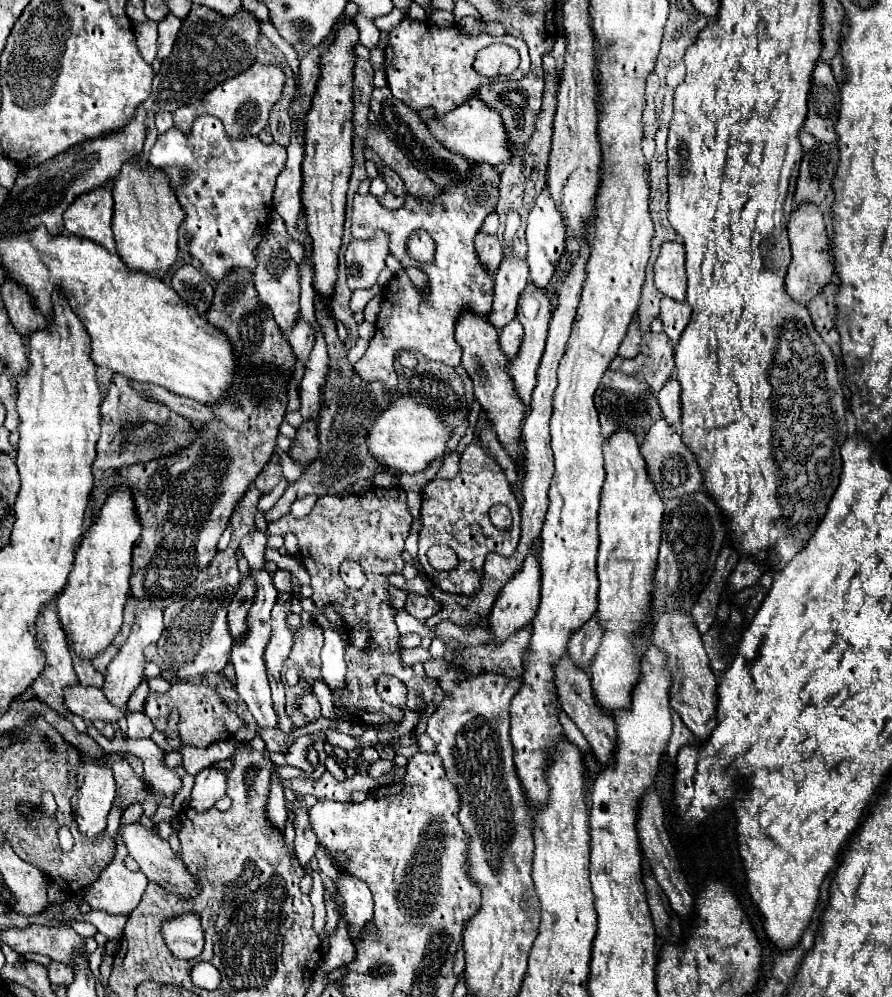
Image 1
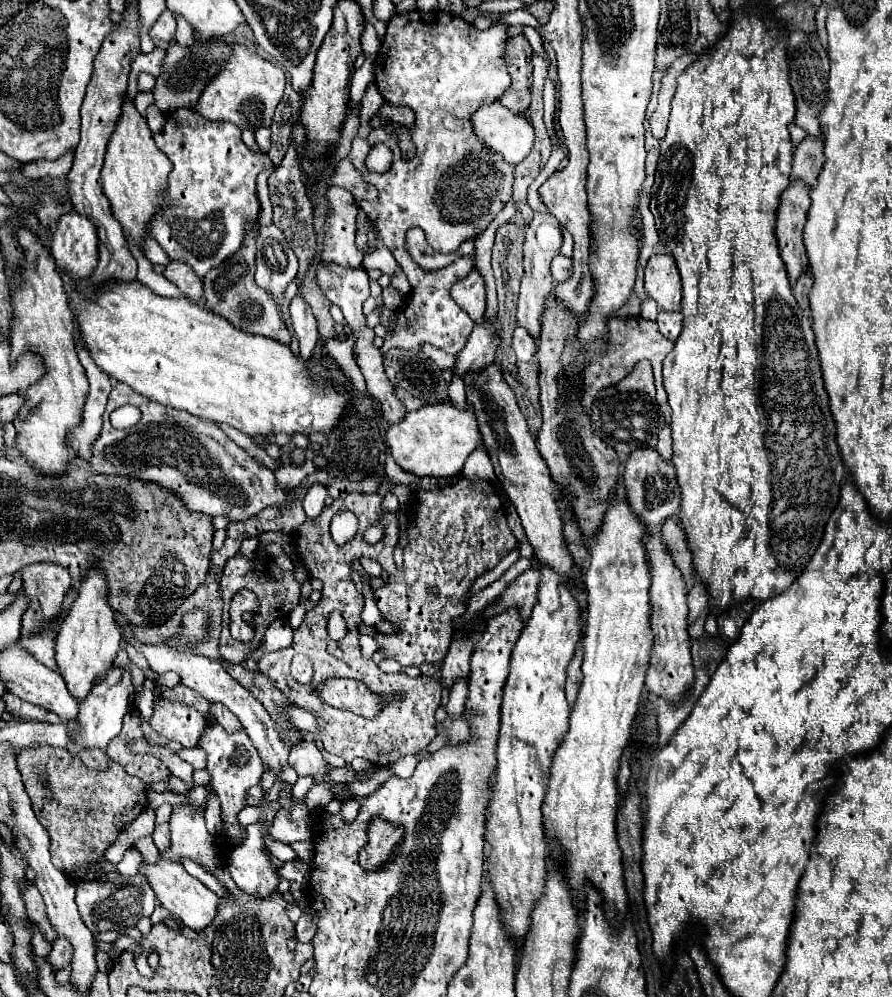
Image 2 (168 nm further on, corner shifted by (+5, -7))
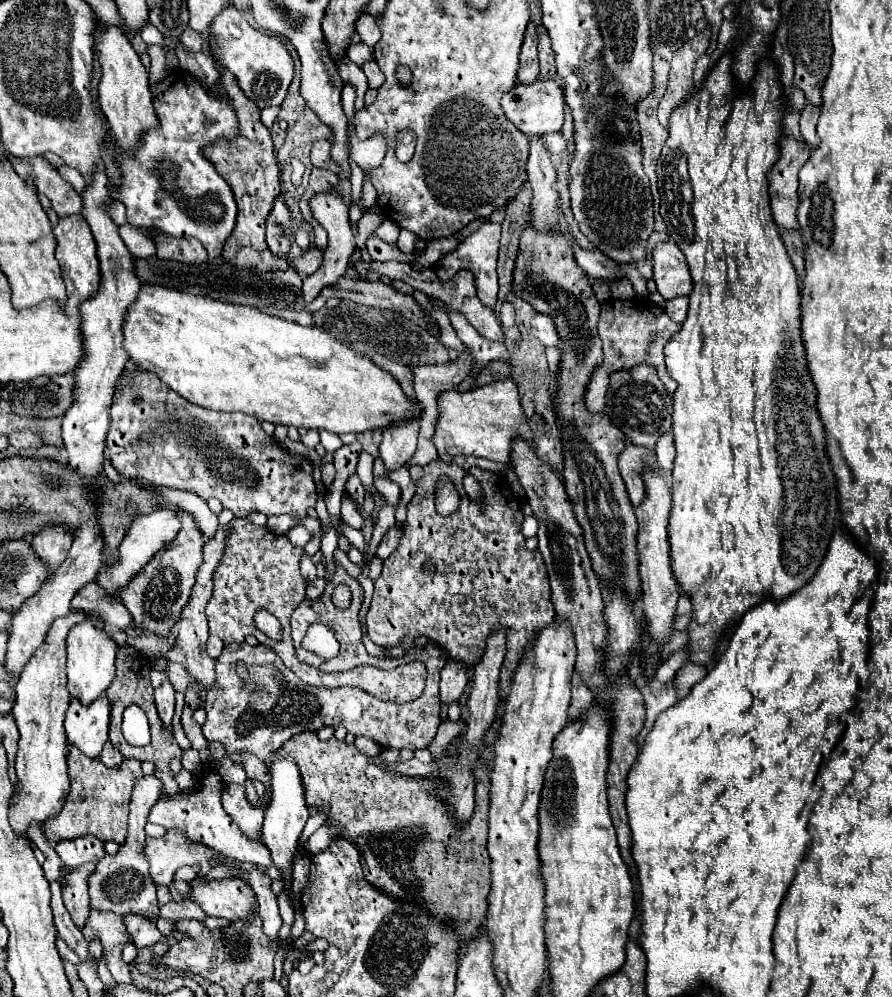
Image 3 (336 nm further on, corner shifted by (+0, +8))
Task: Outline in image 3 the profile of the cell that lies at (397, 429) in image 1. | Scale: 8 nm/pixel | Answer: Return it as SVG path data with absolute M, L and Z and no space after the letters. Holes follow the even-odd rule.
M498 380L464 394L458 390L444 392L438 396L438 412L438 426L432 442L438 452L446 452L450 456L464 454L508 464L514 438L532 442L532 428L526 420L518 388L512 380Z

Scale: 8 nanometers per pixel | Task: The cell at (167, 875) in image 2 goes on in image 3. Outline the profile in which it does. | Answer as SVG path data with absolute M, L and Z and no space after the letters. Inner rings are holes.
M196 878L192 884L192 900L208 914L216 918L226 918L228 922L246 920L256 914L256 894L240 878L202 880Z

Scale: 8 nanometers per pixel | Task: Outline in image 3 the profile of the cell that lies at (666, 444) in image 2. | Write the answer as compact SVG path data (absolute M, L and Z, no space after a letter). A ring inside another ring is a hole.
M664 434L658 444L656 444L656 462L658 466L664 470L664 474L672 472L672 464L674 464L674 438L672 434Z

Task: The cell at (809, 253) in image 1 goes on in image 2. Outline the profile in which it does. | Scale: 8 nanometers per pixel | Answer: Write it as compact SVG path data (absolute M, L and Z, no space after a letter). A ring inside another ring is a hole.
M791 181L791 185L781 195L781 205L777 211L777 243L781 259L785 261L791 287L797 279L809 271L807 251L803 247L803 227L807 223L807 211L811 205L807 185L801 181Z

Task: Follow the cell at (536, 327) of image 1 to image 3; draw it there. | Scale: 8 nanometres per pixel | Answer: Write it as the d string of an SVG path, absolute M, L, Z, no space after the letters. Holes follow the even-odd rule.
M540 136L530 138L530 156L526 162L526 172L528 172L528 182L532 184L534 198L532 198L532 214L534 214L534 224L536 228L558 228L560 226L560 208L558 208L558 190L554 186L556 182L556 170L554 164L550 162L550 152L544 148Z

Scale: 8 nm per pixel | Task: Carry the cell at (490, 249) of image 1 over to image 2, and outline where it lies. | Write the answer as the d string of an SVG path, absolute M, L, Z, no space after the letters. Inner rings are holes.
M473 267L465 279L461 279L453 285L451 295L453 295L455 303L459 303L459 307L463 307L475 323L479 323L483 319L483 313L485 313L485 279L477 267Z

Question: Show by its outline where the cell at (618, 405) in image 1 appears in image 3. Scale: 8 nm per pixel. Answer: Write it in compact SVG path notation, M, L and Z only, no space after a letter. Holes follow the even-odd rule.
M640 364L628 372L610 374L610 388L606 394L606 414L626 434L632 444L654 448L658 438L670 432L672 426L672 398L666 394L656 370Z

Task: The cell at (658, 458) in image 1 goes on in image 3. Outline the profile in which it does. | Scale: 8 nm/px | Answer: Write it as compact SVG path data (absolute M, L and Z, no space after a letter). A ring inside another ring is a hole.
M626 446L626 450L620 454L618 458L618 468L620 468L620 476L626 484L626 492L628 498L634 506L640 506L640 502L644 500L644 482L642 482L642 468L658 468L656 464L656 456L650 448L644 446Z

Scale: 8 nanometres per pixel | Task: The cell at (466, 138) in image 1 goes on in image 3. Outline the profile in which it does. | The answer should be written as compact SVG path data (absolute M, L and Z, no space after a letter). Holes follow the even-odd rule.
M534 80L532 84L518 84L502 98L502 110L508 120L526 136L542 136L548 132L562 132L564 122L564 88L556 80Z

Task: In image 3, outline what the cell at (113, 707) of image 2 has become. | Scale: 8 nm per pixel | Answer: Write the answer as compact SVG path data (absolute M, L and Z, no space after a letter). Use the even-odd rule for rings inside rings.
M102 694L90 706L82 706L78 700L72 700L64 720L68 742L88 758L100 756L108 740L108 724L110 724L110 702L106 694Z

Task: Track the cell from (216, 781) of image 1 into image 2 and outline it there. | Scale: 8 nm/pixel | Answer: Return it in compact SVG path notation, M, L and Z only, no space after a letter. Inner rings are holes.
M179 803L173 805L171 827L171 849L161 857L169 861L179 861L179 857L189 857L197 861L205 871L213 871L215 863L215 837L205 827L205 803Z

